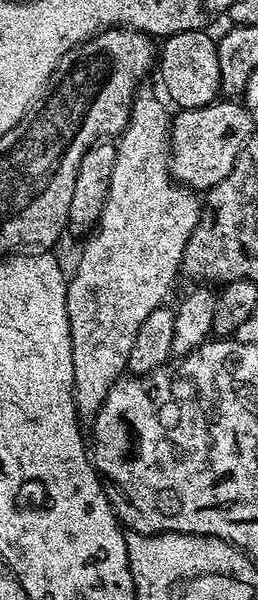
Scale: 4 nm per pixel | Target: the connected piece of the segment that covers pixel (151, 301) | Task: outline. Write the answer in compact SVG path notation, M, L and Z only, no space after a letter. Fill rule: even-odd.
M139 91L135 96L128 126L117 137L116 166L112 170L104 210L96 227L89 233L90 241L82 248L82 257L74 268L74 276L72 272L66 285L74 401L79 417L86 422L93 421L94 415L106 401L108 390L126 372L128 354L140 330L140 322L144 322L152 310L163 307L165 300L162 299L169 294L174 279L179 279L188 238L192 238L192 230L202 217L203 201L199 193L178 183L170 174L171 109L146 91Z

